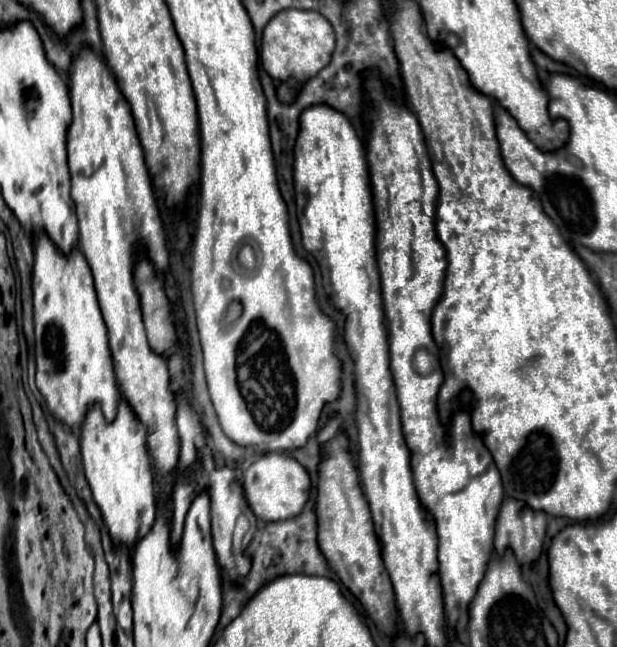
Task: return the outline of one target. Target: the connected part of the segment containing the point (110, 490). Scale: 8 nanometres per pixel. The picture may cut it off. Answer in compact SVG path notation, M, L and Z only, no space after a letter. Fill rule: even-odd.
M121 395L117 415L111 423L103 419L101 407L91 405L81 425L81 457L85 477L99 505L113 543L133 547L153 525L157 513L155 473L147 451L147 429L139 423L135 407Z

